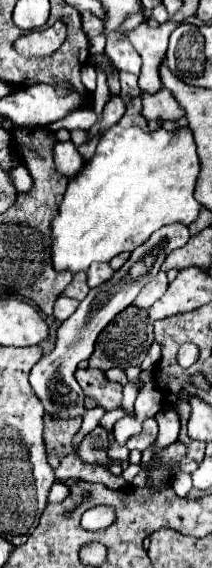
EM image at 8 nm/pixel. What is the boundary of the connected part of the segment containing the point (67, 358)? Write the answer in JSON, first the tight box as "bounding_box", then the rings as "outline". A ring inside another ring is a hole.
{"bounding_box":[30,222,190,436],"outline":[[[180,222],[156,230],[144,244],[140,244],[130,254],[126,264],[120,270],[116,270],[114,276],[108,282],[92,288],[88,292],[88,296],[80,302],[78,310],[68,320],[64,320],[64,324],[58,326],[54,350],[50,354],[44,354],[34,364],[34,368],[30,372],[30,384],[32,384],[34,392],[40,396],[40,400],[42,400],[42,404],[44,404],[48,414],[52,414],[54,418],[74,418],[74,416],[82,414],[84,416],[84,424],[82,424],[82,434],[84,436],[98,426],[98,420],[105,414],[104,408],[98,406],[94,410],[84,410],[84,406],[82,406],[84,394],[82,394],[82,388],[78,386],[78,382],[74,378],[76,366],[78,366],[80,360],[90,358],[90,354],[94,352],[94,342],[96,342],[98,334],[106,328],[106,324],[118,312],[122,312],[126,306],[130,306],[134,302],[134,298],[138,296],[138,292],[142,290],[142,286],[148,284],[160,272],[160,266],[162,266],[166,254],[170,254],[174,248],[184,246],[188,242],[188,238],[190,238],[188,228],[184,224],[180,224]],[[148,254],[150,254],[150,264],[146,262]]]}

